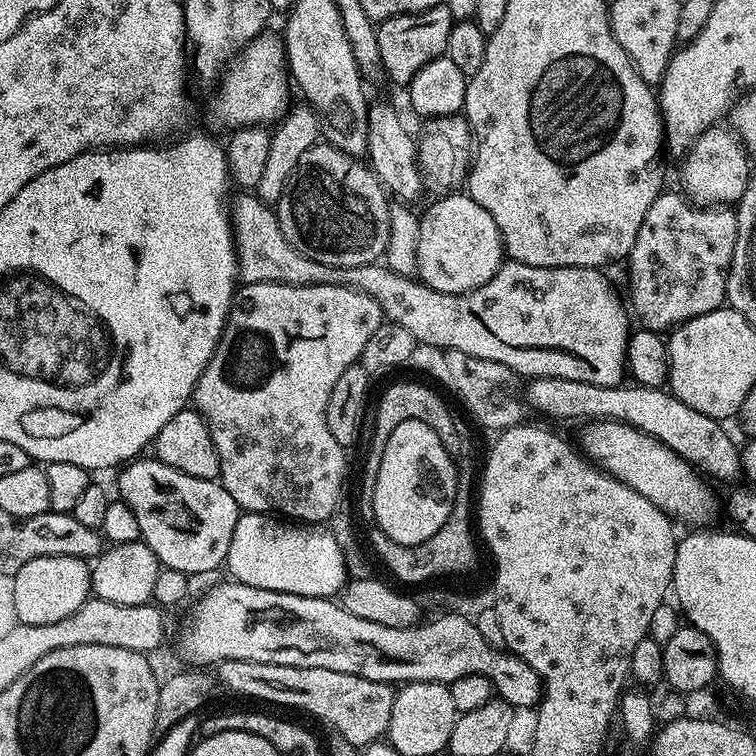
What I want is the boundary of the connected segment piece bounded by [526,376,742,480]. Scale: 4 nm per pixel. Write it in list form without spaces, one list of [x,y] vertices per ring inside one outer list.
[[[537,376],[527,385],[526,400],[536,412],[541,412],[544,416],[553,416],[556,420],[572,420],[575,416],[588,416],[593,421],[597,420],[617,420],[623,424],[634,426],[640,432],[650,434],[658,442],[662,442],[670,450],[679,454],[687,464],[693,468],[701,470],[707,477],[713,476],[716,480],[736,480],[742,476],[742,448],[738,443],[732,441],[730,433],[724,429],[725,425],[719,420],[710,418],[706,414],[698,414],[698,410],[690,410],[686,402],[682,402],[673,396],[671,391],[664,388],[647,388],[641,384],[622,383],[614,386],[594,386],[590,382],[574,382],[566,378],[546,378]]]

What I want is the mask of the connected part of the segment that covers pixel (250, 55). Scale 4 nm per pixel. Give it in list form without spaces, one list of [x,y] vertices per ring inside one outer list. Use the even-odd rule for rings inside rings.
[[[258,35],[241,48],[219,77],[220,89],[212,100],[212,116],[227,130],[275,125],[284,119],[290,107],[290,73],[286,67],[284,41],[279,35],[268,35]]]

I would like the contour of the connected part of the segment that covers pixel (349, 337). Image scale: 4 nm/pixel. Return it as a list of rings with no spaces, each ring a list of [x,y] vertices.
[[[244,284],[237,287],[228,312],[228,321],[220,335],[218,346],[206,366],[202,370],[202,378],[198,378],[196,389],[192,391],[191,403],[201,418],[208,423],[210,438],[214,442],[214,450],[218,450],[220,459],[219,483],[234,498],[234,502],[245,513],[263,512],[279,514],[293,521],[320,524],[328,522],[336,510],[341,507],[340,491],[344,488],[344,456],[346,450],[330,434],[330,426],[326,426],[326,406],[330,402],[330,390],[334,390],[334,382],[342,378],[346,369],[353,367],[359,361],[366,342],[370,342],[370,334],[378,330],[385,319],[383,310],[374,298],[356,288],[348,288],[345,284],[315,284],[314,286],[290,286],[289,284]]]

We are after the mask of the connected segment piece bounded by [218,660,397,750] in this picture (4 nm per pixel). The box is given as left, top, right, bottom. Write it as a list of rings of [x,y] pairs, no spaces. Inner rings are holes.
[[[223,660],[218,665],[219,683],[225,684],[240,696],[253,696],[268,704],[285,704],[288,708],[301,708],[329,724],[335,735],[346,738],[357,750],[377,743],[387,733],[390,710],[394,710],[397,689],[391,684],[370,682],[370,678],[358,678],[338,670],[325,668],[299,668],[259,664],[245,660]]]

